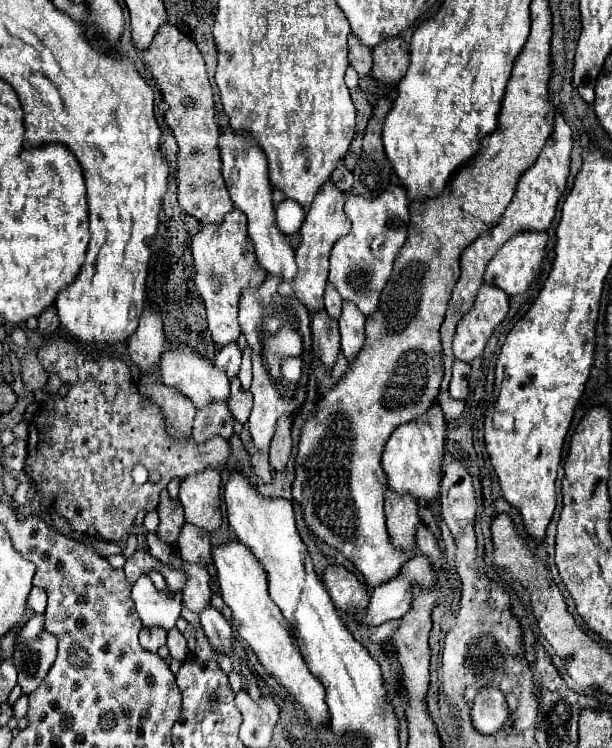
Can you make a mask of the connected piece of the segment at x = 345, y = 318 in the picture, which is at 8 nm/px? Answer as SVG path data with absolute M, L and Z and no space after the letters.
M344 302L338 324L342 336L342 354L348 362L352 362L364 346L364 338L366 338L364 322L366 322L364 314L360 314L360 310L356 310L352 302Z

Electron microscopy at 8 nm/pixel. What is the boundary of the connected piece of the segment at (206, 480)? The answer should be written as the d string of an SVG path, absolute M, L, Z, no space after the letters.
M214 468L186 476L180 484L180 502L188 524L216 532L222 524L220 512L220 474Z

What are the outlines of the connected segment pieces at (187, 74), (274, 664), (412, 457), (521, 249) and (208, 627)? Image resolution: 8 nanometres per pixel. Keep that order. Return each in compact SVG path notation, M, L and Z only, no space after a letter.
M162 24L156 32L152 44L148 50L142 52L144 62L148 64L154 80L158 82L164 102L170 106L166 112L166 124L170 126L176 142L178 142L178 204L194 218L198 218L202 224L220 224L224 222L224 216L234 210L234 202L230 200L230 194L226 190L224 178L222 178L222 160L220 160L220 128L214 120L214 98L212 98L212 86L206 76L206 64L196 48L194 40L182 34L172 24Z
M230 540L228 544L218 546L214 552L214 566L216 572L220 572L220 594L226 602L226 606L232 610L232 620L238 630L238 634L250 644L254 654L258 656L264 670L268 670L270 676L276 678L280 686L284 686L304 708L304 714L312 726L328 726L330 714L326 706L326 690L318 682L316 676L308 670L298 644L294 640L294 634L288 626L288 620L280 614L280 608L272 602L268 594L268 580L266 572L262 570L260 562L250 554L248 548L244 548L238 540Z
M432 406L422 418L408 422L390 436L382 454L382 468L388 476L388 484L398 494L408 494L420 504L428 504L440 492L442 480L442 456L446 440L446 420L438 406Z
M520 232L520 234L512 236L498 250L498 254L490 260L490 264L486 268L486 274L484 274L484 282L502 288L508 296L522 294L540 272L540 266L544 262L546 242L548 242L548 234L546 232Z
M206 606L200 612L200 620L202 620L202 628L204 634L208 638L208 642L222 652L230 652L234 648L236 636L234 636L234 628L232 624L212 606Z

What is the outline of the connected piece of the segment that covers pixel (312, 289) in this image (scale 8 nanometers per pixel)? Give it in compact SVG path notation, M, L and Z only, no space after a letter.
M332 180L328 184L322 186L322 190L316 194L304 224L300 228L302 234L302 242L296 248L296 264L298 264L298 276L294 280L282 282L278 292L282 296L288 298L296 298L298 302L302 302L306 306L306 310L310 312L310 316L314 316L318 310L324 308L324 288L326 288L326 278L328 278L328 258L330 258L330 250L336 244L336 240L340 236L346 236L350 232L350 220L344 214L344 194L332 184Z

